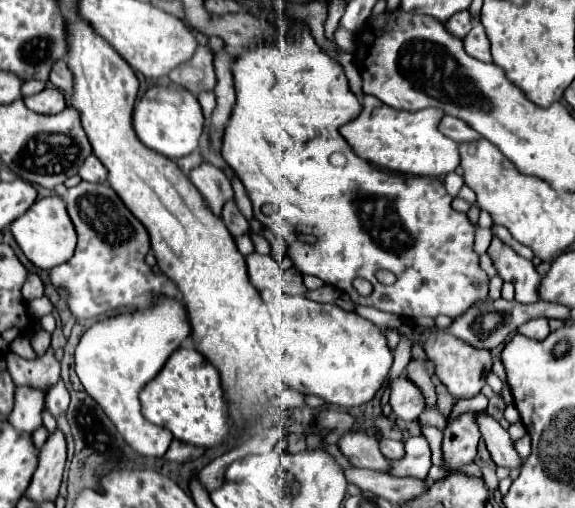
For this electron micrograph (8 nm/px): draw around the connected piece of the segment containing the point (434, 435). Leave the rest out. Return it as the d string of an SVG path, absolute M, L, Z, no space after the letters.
M423 428L421 432L427 436L427 440L429 440L429 444L431 444L431 452L433 452L433 464L443 466L443 460L441 460L441 448L439 448L439 440L443 438L443 434L441 434L437 428Z

